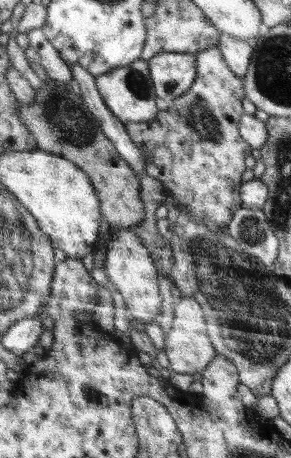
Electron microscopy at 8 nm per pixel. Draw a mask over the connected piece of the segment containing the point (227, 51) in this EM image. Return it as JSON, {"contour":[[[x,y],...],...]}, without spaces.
{"contour":[[[221,32],[221,40],[218,48],[224,54],[226,65],[236,74],[244,79],[249,70],[250,60],[253,54],[253,44],[242,38],[232,38]]]}

